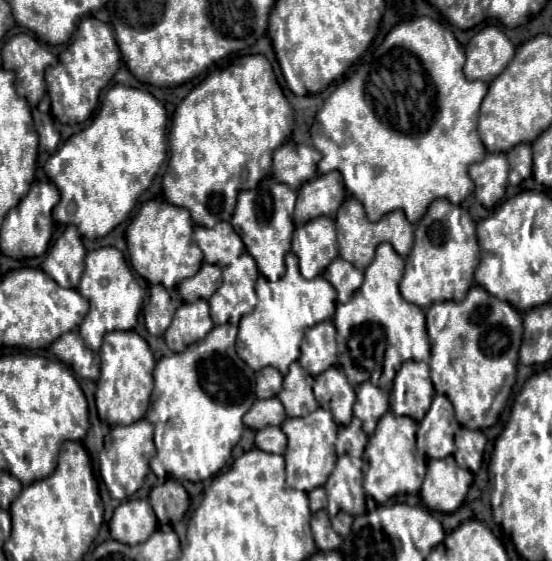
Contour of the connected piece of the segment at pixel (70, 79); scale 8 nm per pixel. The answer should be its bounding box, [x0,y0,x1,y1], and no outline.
[45,16,121,124]

